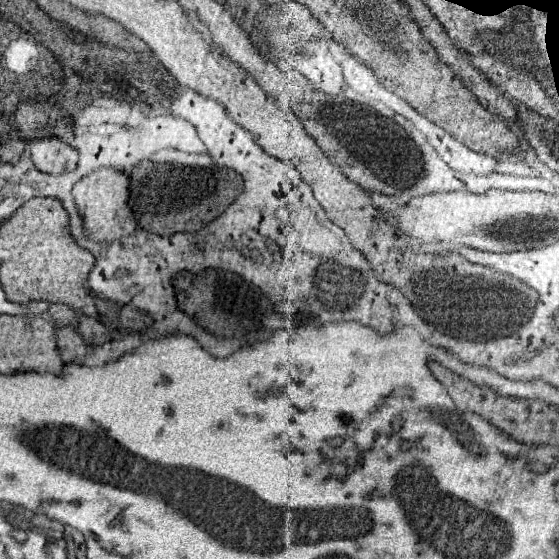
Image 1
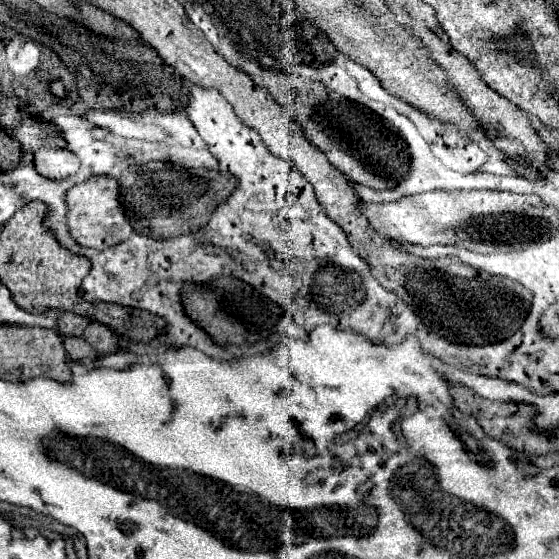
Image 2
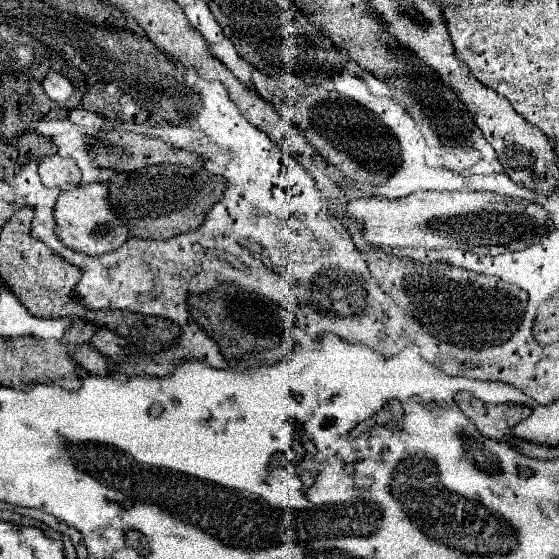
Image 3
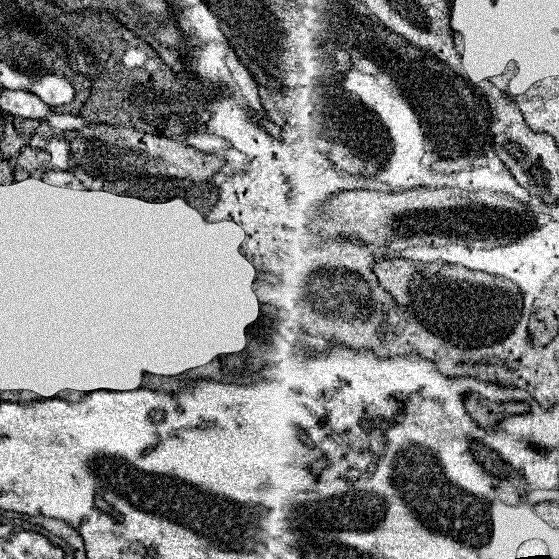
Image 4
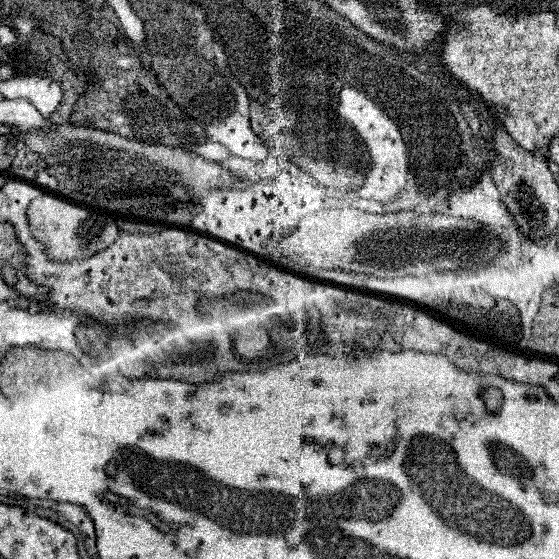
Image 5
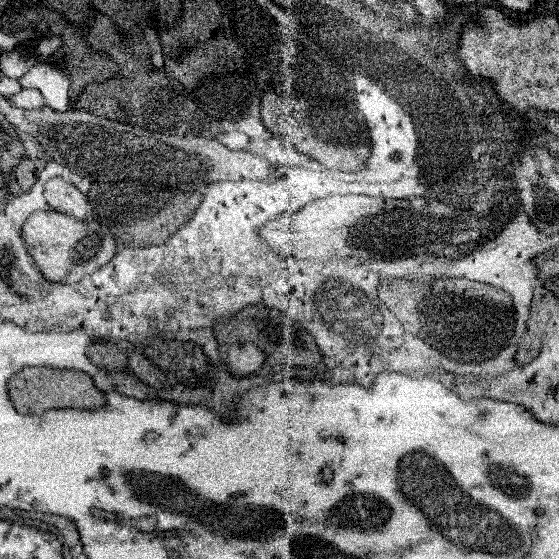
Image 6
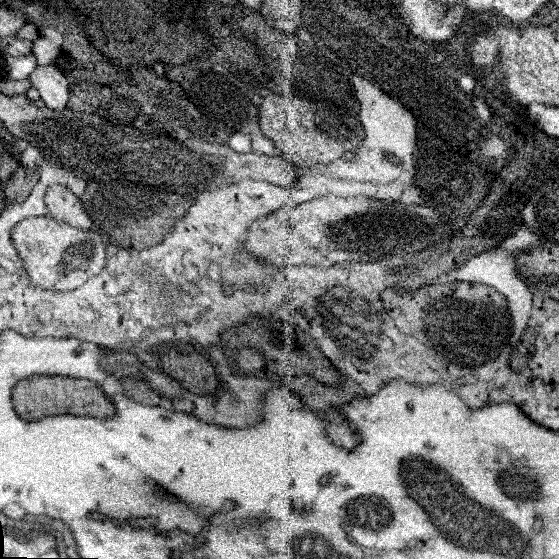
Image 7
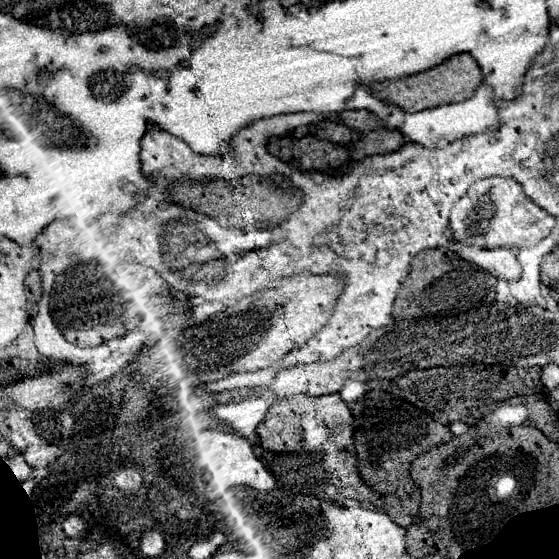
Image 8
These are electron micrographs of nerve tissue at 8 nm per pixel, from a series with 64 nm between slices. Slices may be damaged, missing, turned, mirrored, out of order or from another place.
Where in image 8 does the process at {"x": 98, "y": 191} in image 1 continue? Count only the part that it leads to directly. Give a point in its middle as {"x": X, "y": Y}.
{"x": 495, "y": 211}

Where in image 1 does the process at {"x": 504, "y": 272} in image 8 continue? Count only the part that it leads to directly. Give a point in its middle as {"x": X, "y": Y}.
{"x": 49, "y": 155}

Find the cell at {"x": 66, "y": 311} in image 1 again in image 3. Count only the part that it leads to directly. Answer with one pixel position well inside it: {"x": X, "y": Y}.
{"x": 81, "y": 334}

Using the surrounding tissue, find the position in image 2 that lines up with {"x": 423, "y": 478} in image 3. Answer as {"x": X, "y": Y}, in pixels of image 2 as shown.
{"x": 423, "y": 478}

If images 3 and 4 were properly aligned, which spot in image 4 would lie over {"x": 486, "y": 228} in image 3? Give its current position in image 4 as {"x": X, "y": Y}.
{"x": 486, "y": 223}

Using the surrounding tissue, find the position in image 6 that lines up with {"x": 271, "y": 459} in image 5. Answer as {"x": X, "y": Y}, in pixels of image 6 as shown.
{"x": 260, "y": 471}

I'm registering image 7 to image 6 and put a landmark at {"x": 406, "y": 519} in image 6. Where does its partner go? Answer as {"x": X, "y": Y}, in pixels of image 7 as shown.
{"x": 406, "y": 519}

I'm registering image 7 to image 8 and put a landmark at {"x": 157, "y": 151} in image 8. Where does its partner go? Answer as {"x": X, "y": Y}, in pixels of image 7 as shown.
{"x": 350, "y": 437}

